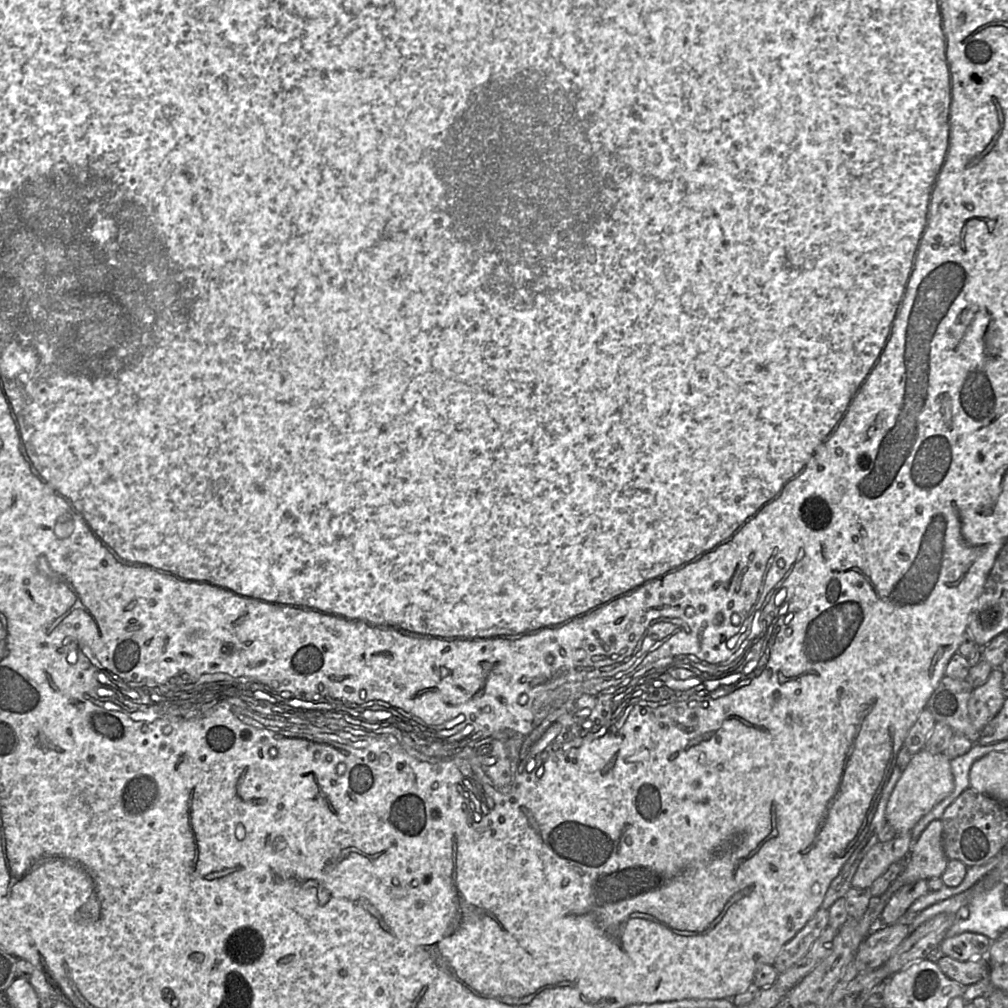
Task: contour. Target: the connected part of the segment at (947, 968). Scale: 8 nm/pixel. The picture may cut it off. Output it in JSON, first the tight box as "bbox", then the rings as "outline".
{"bbox":[937,956,989,986],"outline":[[[943,956],[938,960],[937,964],[948,978],[966,986],[970,986],[989,976],[987,959],[958,961],[951,957]]]}

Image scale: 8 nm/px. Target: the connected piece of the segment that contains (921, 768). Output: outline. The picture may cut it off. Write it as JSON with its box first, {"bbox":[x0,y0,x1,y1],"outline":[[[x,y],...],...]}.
{"bbox":[886,749,954,834],"outline":[[[926,749],[912,755],[886,807],[886,821],[894,828],[896,834],[911,832],[924,815],[953,791],[954,776],[950,761],[945,753],[931,753]]]}

